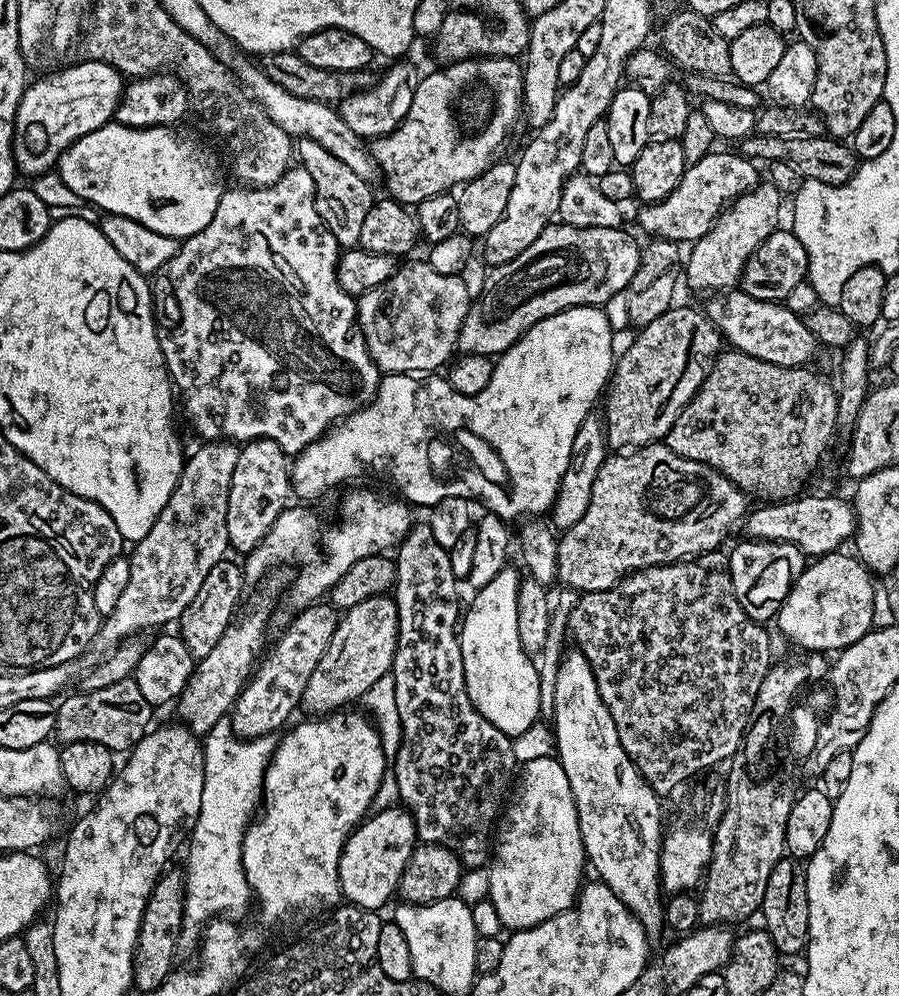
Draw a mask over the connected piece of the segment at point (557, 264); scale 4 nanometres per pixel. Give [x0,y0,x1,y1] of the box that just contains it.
[457,222,642,358]

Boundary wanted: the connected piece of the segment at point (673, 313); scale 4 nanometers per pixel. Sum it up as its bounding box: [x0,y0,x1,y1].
[603,308,722,450]

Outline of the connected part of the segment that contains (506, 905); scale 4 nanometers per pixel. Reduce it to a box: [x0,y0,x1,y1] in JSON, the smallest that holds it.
[487,755,586,930]

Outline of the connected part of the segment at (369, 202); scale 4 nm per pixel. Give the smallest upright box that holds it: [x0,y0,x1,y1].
[298,139,374,249]

